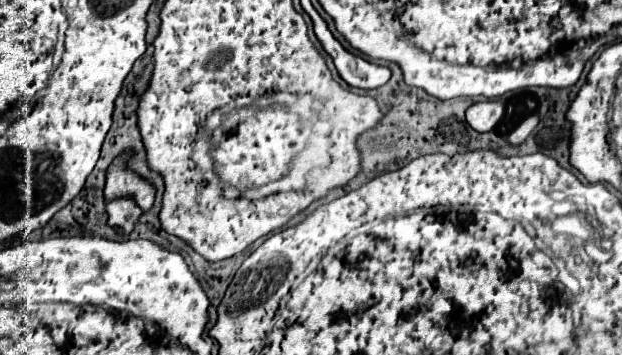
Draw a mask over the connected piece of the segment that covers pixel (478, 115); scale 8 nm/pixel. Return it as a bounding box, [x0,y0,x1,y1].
[467,100,505,132]

